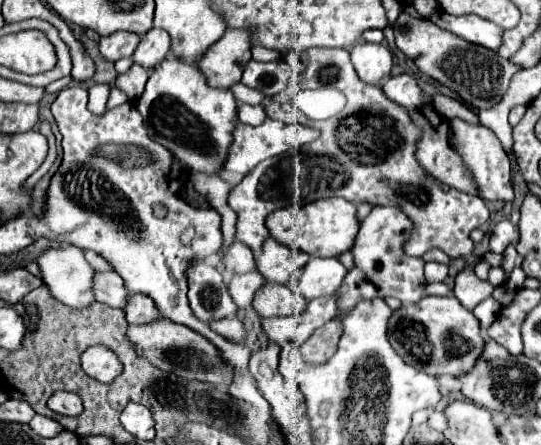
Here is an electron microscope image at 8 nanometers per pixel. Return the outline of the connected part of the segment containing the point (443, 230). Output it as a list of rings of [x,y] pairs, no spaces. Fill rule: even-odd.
[[[307,49],[301,53],[301,61],[303,71],[295,87],[317,89],[321,85],[331,85],[347,97],[345,109],[325,121],[311,121],[301,111],[293,109],[289,93],[263,99],[261,105],[271,119],[299,121],[319,129],[321,135],[305,145],[305,149],[315,155],[325,155],[331,161],[301,161],[301,149],[293,149],[259,163],[227,197],[229,207],[237,213],[235,239],[259,253],[269,235],[265,217],[271,211],[285,205],[299,207],[321,197],[343,197],[351,203],[405,207],[405,213],[413,221],[413,229],[411,239],[403,243],[403,251],[411,257],[421,257],[427,249],[439,247],[449,257],[463,257],[467,263],[475,263],[477,255],[473,255],[475,245],[469,233],[489,219],[485,201],[477,195],[457,191],[421,169],[413,155],[419,129],[413,127],[403,107],[383,95],[381,87],[367,87],[357,77],[347,49]]]

